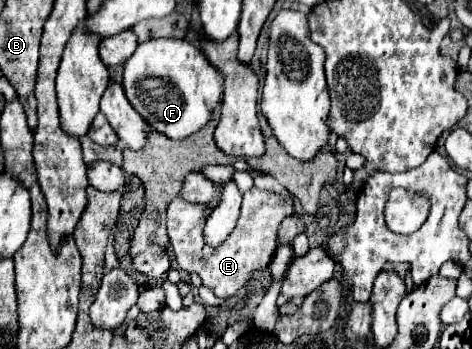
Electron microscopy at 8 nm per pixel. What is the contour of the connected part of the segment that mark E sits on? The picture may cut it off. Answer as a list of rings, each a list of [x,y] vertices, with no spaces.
[[[252,187],[250,191],[244,193],[240,219],[238,219],[234,231],[228,235],[228,239],[222,245],[212,247],[204,239],[204,227],[208,221],[206,203],[190,203],[190,201],[182,199],[182,195],[176,195],[166,207],[166,225],[168,225],[170,247],[176,255],[180,269],[184,269],[188,273],[198,273],[204,287],[212,289],[216,297],[226,299],[226,297],[236,295],[236,291],[252,277],[254,271],[260,271],[270,263],[274,249],[276,249],[280,221],[292,213],[294,213],[292,199],[280,199],[272,193]]]

